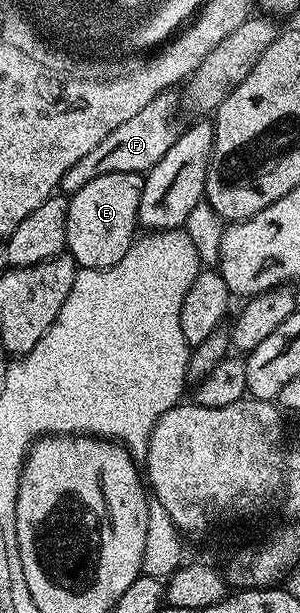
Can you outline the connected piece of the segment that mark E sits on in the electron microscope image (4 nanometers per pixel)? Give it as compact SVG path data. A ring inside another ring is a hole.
M94 174L91 179L91 182L84 183L74 195L69 195L66 204L66 250L74 257L74 261L78 263L81 269L107 270L108 267L116 265L120 260L124 260L124 256L130 251L130 247L135 241L136 233L134 234L134 230L139 229L138 209L140 208L140 196L142 195L144 178L141 174Z

